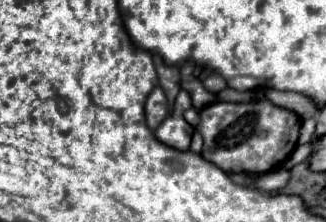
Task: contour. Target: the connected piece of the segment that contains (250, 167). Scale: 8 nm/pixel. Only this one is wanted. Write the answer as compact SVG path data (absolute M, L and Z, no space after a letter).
M259 99L259 101L249 101L249 103L227 103L227 101L215 101L211 105L205 105L201 111L201 121L197 125L197 131L203 135L203 151L201 157L205 157L207 161L215 163L217 167L221 167L225 173L231 171L245 171L251 175L261 175L267 173L271 169L277 169L277 165L281 165L297 147L297 135L299 135L299 127L301 127L301 117L285 107L279 107L267 99Z

